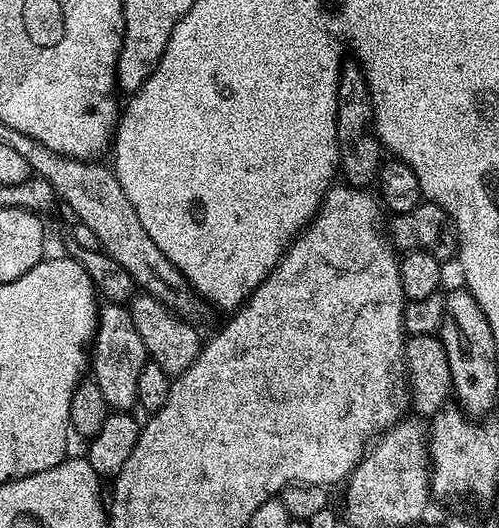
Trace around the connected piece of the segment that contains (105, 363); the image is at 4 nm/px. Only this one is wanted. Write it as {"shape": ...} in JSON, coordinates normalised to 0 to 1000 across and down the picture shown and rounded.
{"shape":[[[200,576],[198,621],[190,627],[186,659],[178,669],[178,699],[186,720],[202,735],[216,773],[259,778],[273,769],[279,754],[275,716],[297,680],[291,650],[283,650],[283,634],[275,634],[267,619],[261,583],[253,576]]]}

